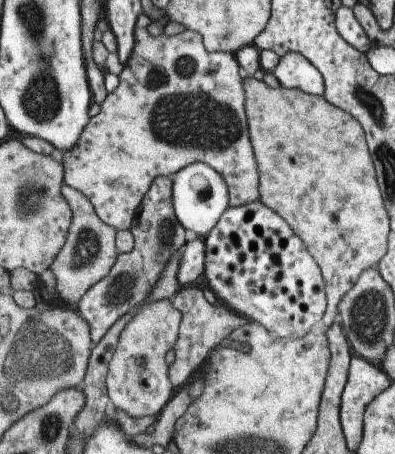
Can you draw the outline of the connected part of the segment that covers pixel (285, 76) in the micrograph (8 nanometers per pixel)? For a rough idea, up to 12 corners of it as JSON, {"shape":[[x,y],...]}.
{"shape":[[302,54],[283,55],[273,74],[282,87],[324,93],[322,74]]}

